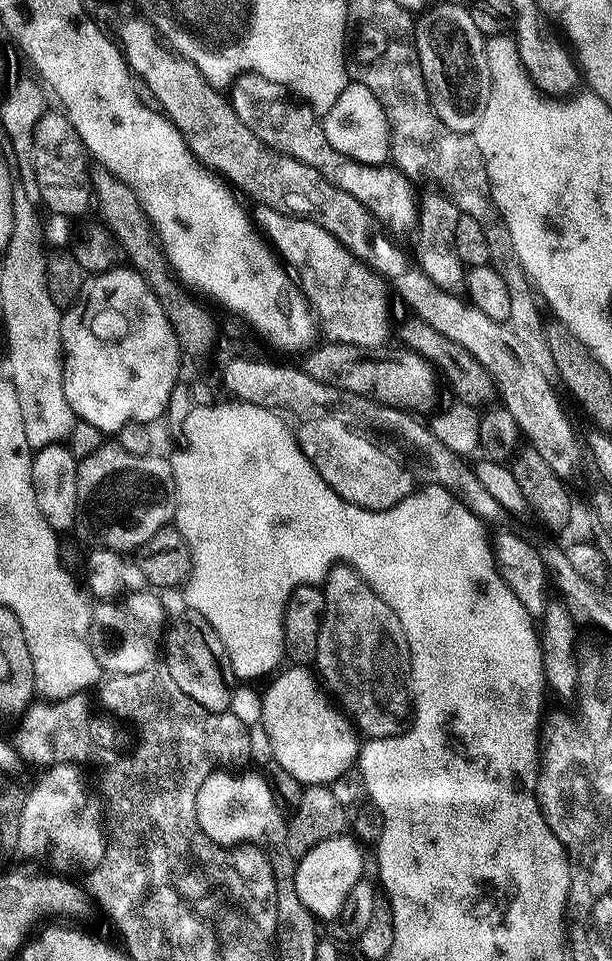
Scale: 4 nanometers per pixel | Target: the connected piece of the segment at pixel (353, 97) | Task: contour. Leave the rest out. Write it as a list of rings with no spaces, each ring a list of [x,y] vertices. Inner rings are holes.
[[[350,82],[338,96],[338,101],[322,118],[324,136],[333,151],[358,164],[385,165],[390,158],[388,120],[374,94],[366,86]]]

